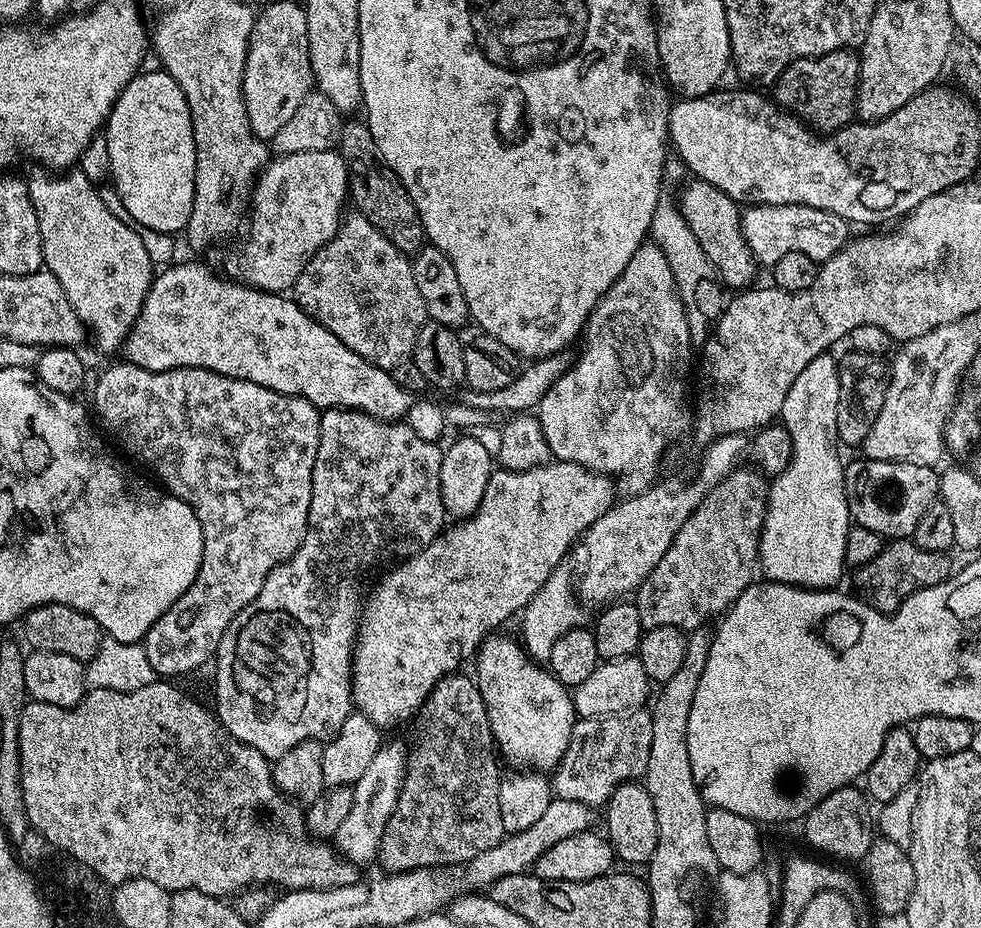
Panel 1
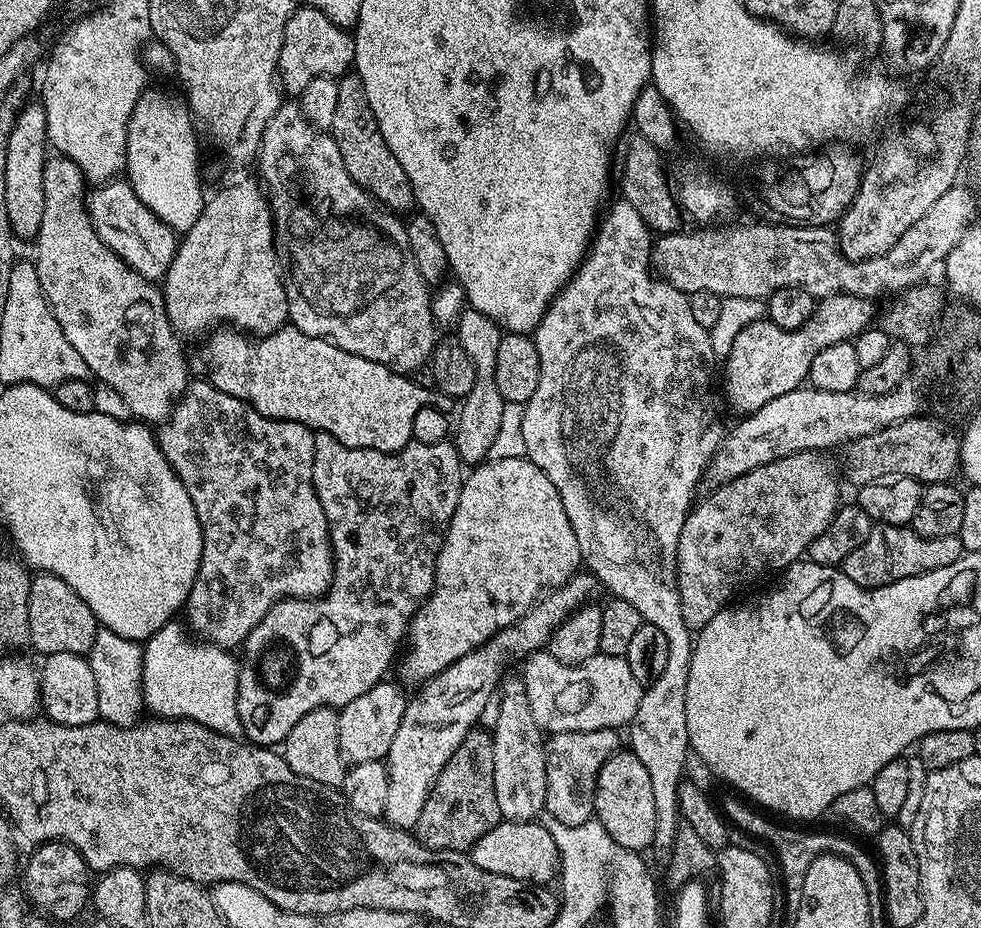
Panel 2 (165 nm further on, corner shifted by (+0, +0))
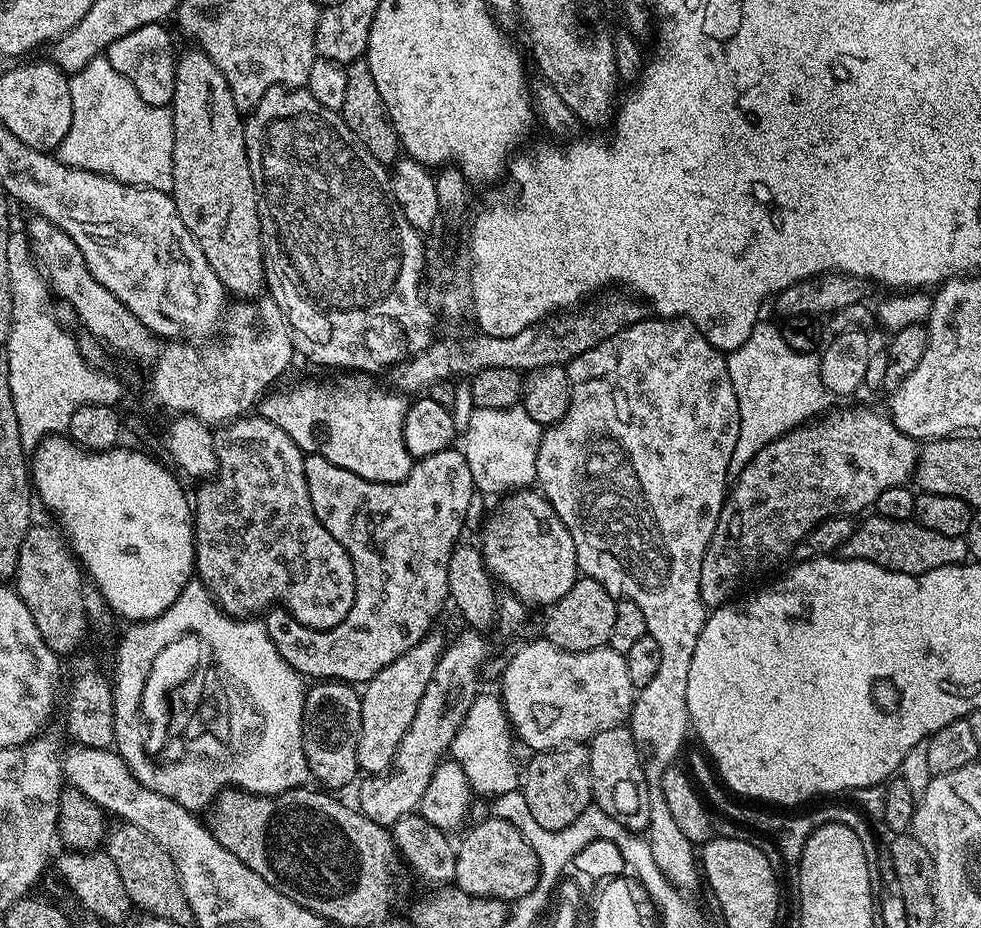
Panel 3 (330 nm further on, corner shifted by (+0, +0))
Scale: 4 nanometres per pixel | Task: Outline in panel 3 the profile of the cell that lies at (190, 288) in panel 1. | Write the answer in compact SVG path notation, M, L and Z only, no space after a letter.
M352 378L345 384L296 384L293 388L284 388L281 392L272 390L259 401L259 415L265 416L274 426L286 430L300 451L326 458L326 462L334 462L342 470L350 470L350 474L358 474L358 478L366 478L370 482L397 484L410 474L414 458L406 450L404 437L404 419L408 413L409 401L401 393L387 387L375 388L367 384L367 379Z

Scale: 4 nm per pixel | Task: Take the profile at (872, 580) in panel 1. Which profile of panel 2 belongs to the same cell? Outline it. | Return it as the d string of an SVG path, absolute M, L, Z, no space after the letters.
M876 524L870 530L866 542L862 542L858 550L846 554L842 571L846 574L846 578L850 578L850 582L858 582L858 586L881 588L902 578L914 578L930 570L942 570L942 566L958 562L958 558L964 553L959 536L922 538L922 534L915 532L911 526Z

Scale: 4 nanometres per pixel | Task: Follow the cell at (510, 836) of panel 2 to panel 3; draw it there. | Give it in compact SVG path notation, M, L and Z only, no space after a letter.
M494 815L487 819L463 833L464 841L456 848L455 887L471 896L492 896L495 900L515 902L534 890L540 880L540 863L530 842L522 838L512 823Z

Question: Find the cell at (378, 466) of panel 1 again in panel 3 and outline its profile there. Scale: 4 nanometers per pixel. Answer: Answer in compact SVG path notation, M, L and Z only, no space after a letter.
M453 446L438 450L438 454L419 457L408 477L397 484L358 478L358 474L350 474L350 470L342 470L334 466L334 462L326 462L326 458L315 454L305 455L304 469L306 490L310 490L310 502L318 522L330 530L352 559L356 597L350 614L333 628L321 630L288 622L284 633L278 636L278 647L288 665L305 678L335 678L353 686L363 686L433 631L435 624L432 623L439 618L444 603L449 603L447 566L451 552L461 539L460 531L474 497L470 466L466 466L463 451Z

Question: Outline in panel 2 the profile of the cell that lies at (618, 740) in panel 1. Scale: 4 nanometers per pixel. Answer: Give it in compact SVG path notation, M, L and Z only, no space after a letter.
M617 729L585 732L553 732L547 737L545 750L546 796L544 812L552 815L568 830L586 823L594 816L596 779L602 766L621 747L622 736Z

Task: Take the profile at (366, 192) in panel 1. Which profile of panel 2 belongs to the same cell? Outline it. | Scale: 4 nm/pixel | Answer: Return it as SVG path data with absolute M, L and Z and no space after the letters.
M349 70L339 77L338 103L334 109L334 122L330 129L338 142L338 150L342 154L344 169L390 212L408 214L413 211L416 199L410 186L410 178L406 178L406 170L394 158L394 150L386 146L386 138L382 138L382 130L378 130L378 122L374 118L374 110L370 110L370 101L366 98L366 86L362 86L362 78L355 70Z

